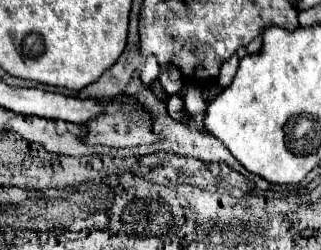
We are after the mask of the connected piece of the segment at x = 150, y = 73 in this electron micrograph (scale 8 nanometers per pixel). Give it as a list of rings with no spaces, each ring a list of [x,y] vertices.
[[[148,56],[146,62],[144,62],[144,68],[140,70],[140,78],[144,82],[144,86],[150,88],[150,84],[158,78],[160,74],[160,64],[158,64],[158,58],[156,56]]]

